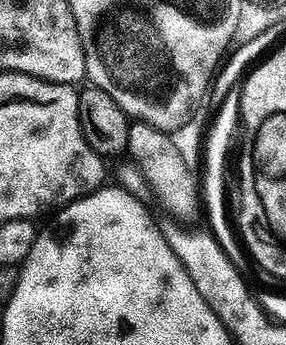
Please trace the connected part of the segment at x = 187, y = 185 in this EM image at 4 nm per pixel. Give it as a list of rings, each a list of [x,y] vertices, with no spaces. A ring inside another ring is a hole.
[[[133,120],[128,126],[126,146],[133,162],[143,174],[147,186],[156,192],[157,197],[169,209],[169,214],[181,223],[192,223],[200,213],[200,189],[196,177],[182,160],[173,138],[165,130],[155,129],[150,123]]]

